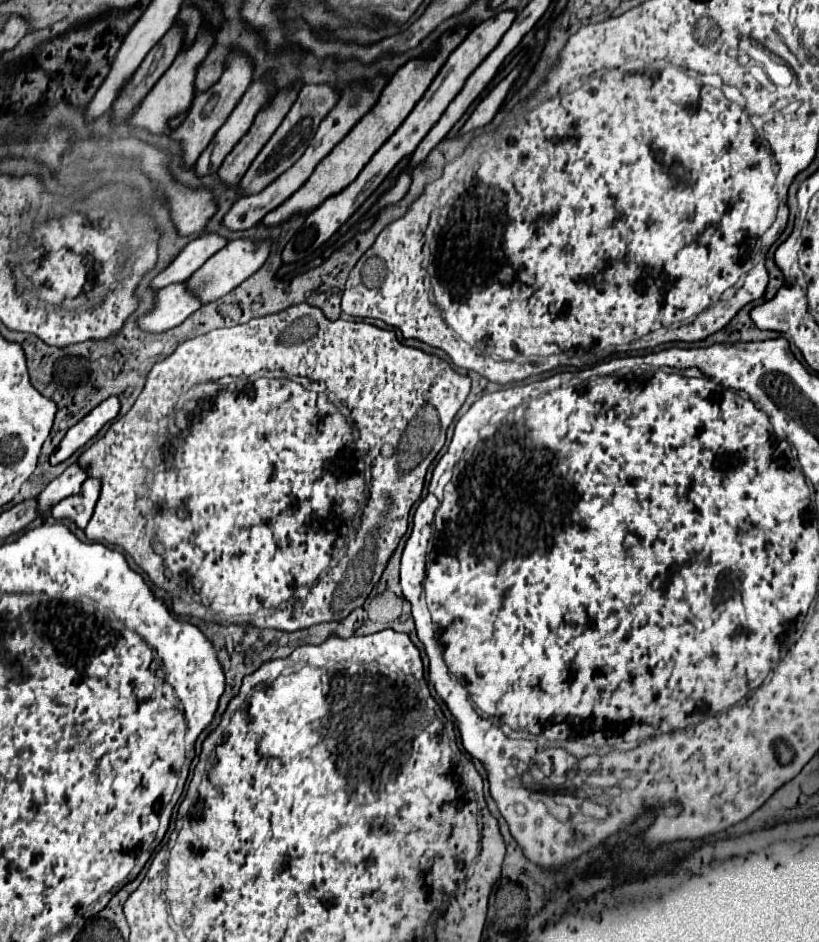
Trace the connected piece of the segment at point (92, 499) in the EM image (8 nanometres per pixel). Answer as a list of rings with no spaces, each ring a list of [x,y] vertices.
[[[86,479],[82,483],[82,491],[76,495],[70,495],[56,503],[52,507],[52,517],[54,519],[68,519],[74,521],[80,529],[84,529],[92,517],[94,505],[100,495],[100,481],[98,479]]]

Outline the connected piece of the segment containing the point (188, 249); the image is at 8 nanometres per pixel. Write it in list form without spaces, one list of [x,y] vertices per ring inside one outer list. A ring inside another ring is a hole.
[[[208,233],[208,235],[202,235],[194,241],[190,241],[180,251],[180,255],[162,273],[158,273],[152,279],[150,289],[162,289],[162,287],[172,285],[172,283],[184,283],[198,267],[202,267],[226,243],[228,241],[216,233]]]

